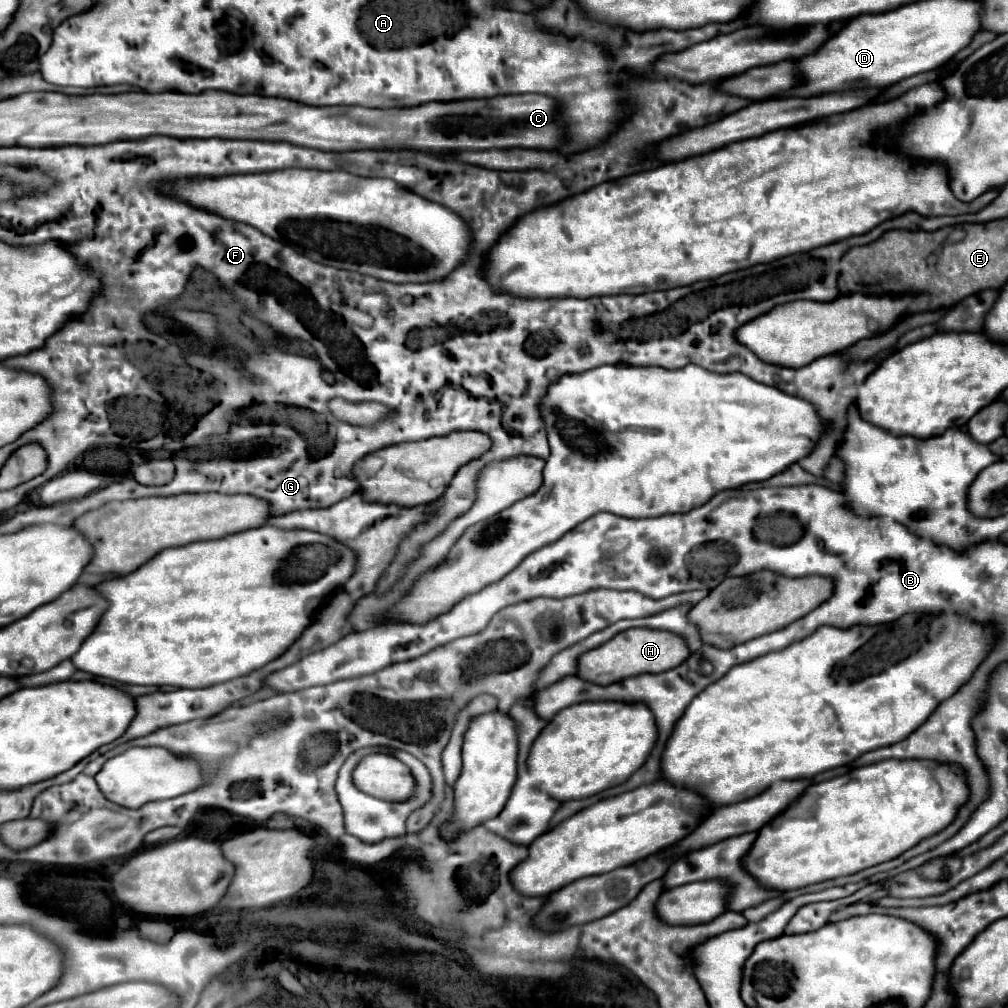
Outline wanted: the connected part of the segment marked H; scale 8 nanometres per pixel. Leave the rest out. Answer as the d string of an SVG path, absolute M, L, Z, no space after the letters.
M635 628L635 630L625 630L605 642L603 646L583 654L579 658L579 678L585 678L589 682L607 686L637 674L645 672L663 672L671 670L679 664L683 664L689 658L689 646L683 636L667 632L667 630L653 630L653 628Z

